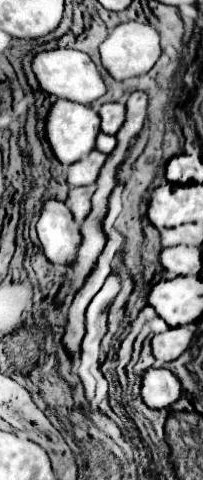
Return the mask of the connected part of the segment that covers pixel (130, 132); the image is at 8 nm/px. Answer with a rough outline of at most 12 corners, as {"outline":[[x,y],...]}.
{"outline":[[134,91],[128,117],[116,133],[118,145],[108,159],[124,159],[130,141],[148,115],[148,95]]}

